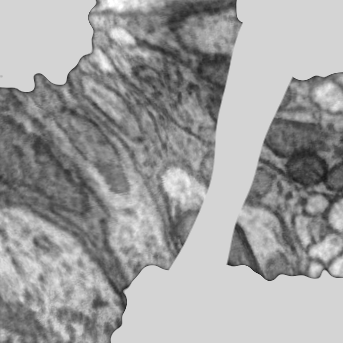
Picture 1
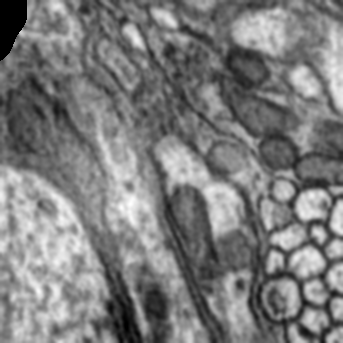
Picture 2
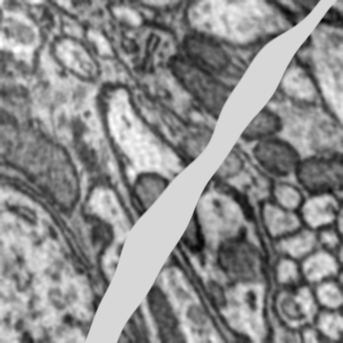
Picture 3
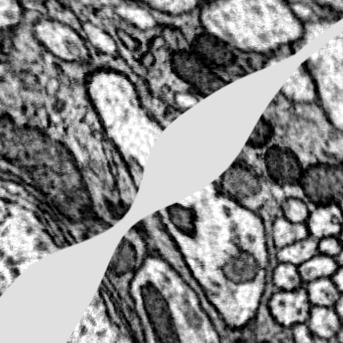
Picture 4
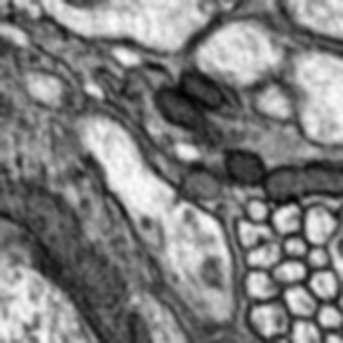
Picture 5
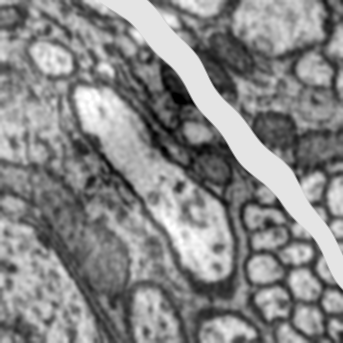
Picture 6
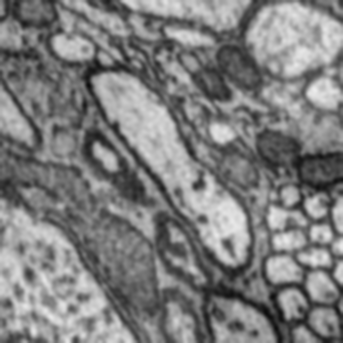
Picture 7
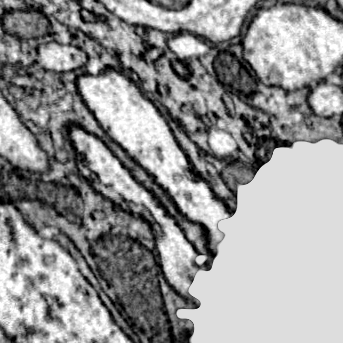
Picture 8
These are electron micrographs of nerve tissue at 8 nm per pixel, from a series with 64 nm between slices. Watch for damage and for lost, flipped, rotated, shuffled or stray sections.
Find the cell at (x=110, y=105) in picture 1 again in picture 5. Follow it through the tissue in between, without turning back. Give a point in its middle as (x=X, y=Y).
(x=46, y=88)

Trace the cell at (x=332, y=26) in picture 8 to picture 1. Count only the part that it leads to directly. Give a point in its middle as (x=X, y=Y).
(x=225, y=33)

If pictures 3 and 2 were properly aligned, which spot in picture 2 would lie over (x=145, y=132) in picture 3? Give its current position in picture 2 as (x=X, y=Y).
(x=182, y=142)

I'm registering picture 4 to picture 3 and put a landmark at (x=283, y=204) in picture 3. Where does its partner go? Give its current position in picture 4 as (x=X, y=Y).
(x=290, y=218)

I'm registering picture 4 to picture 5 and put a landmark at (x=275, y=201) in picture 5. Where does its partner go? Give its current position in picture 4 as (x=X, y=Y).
(x=315, y=202)

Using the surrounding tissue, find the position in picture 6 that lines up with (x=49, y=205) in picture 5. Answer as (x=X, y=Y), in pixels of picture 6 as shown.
(x=55, y=181)

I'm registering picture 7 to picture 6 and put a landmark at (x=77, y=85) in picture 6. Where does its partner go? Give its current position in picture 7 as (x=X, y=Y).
(x=105, y=78)

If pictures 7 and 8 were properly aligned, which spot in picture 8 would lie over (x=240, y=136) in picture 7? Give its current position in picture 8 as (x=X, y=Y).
(x=239, y=145)

